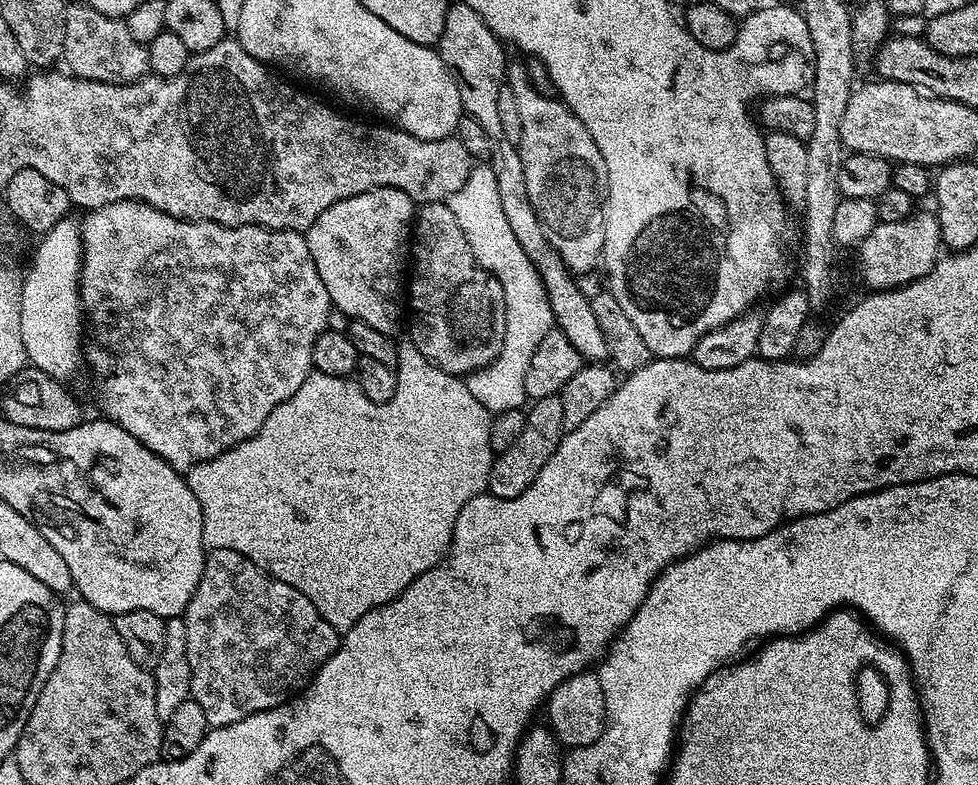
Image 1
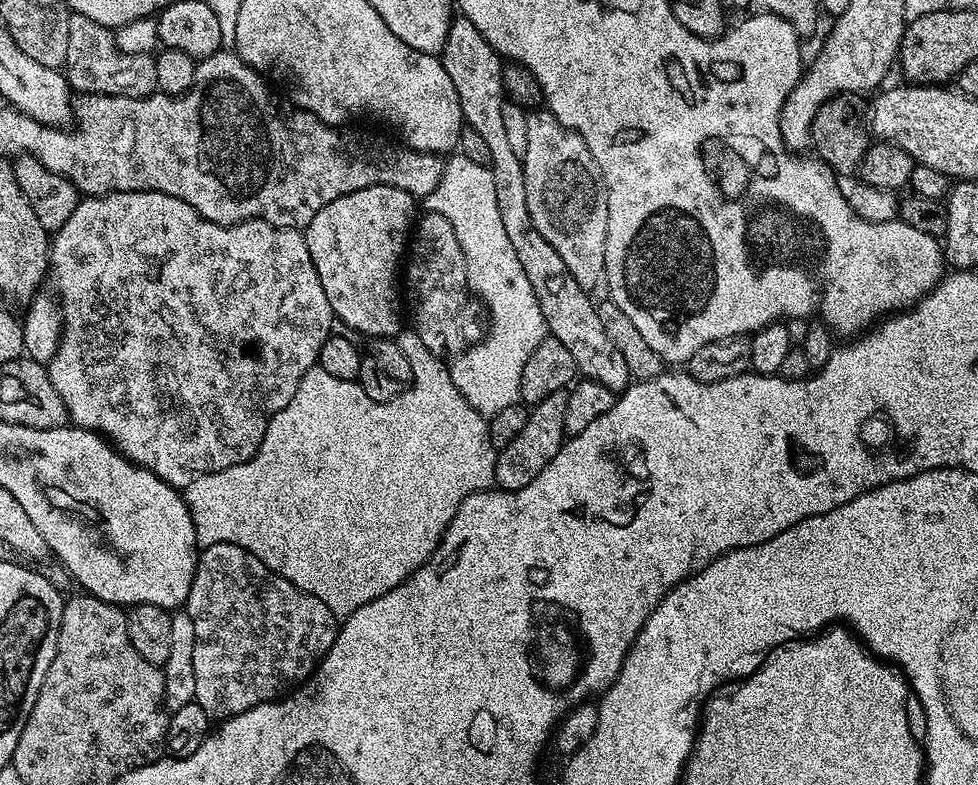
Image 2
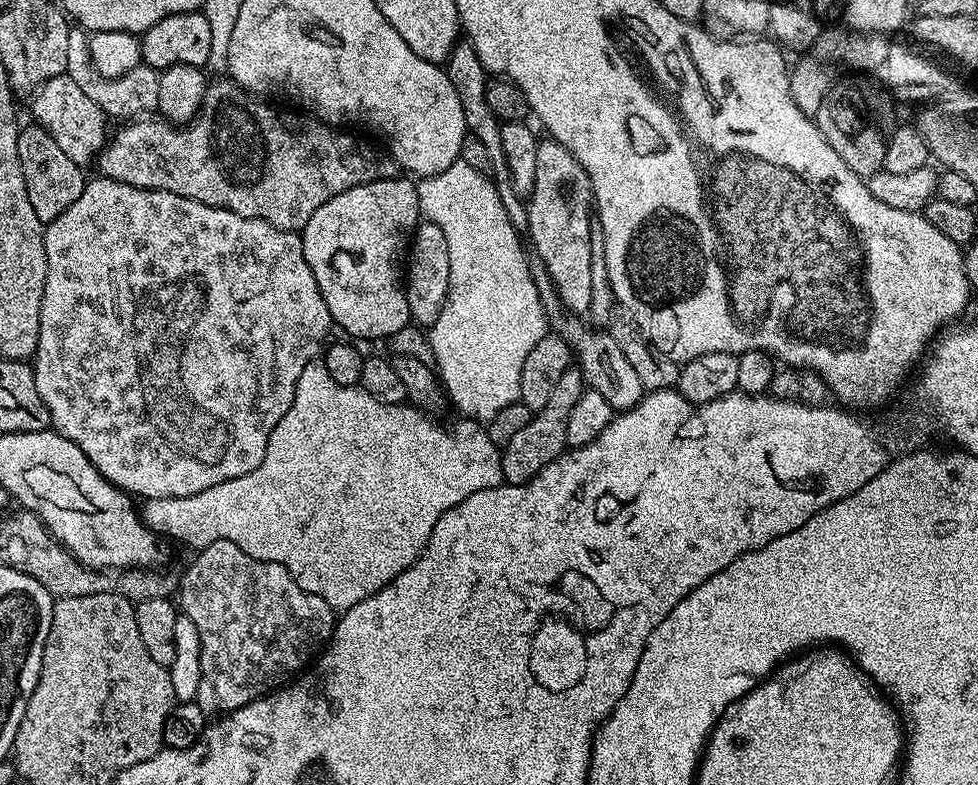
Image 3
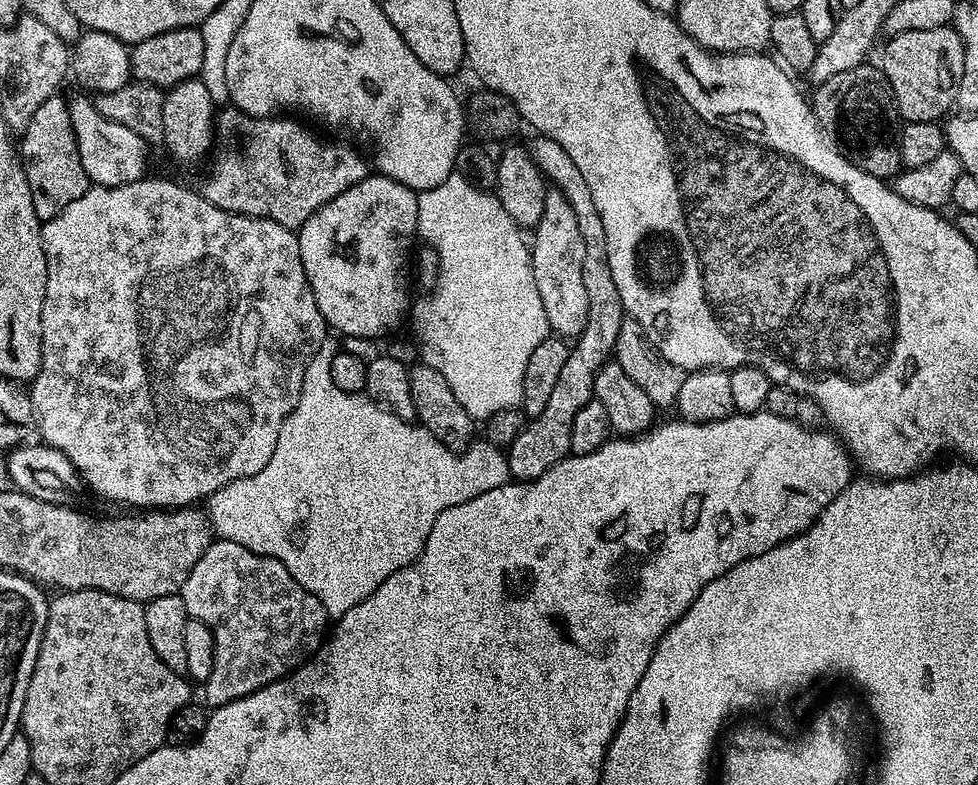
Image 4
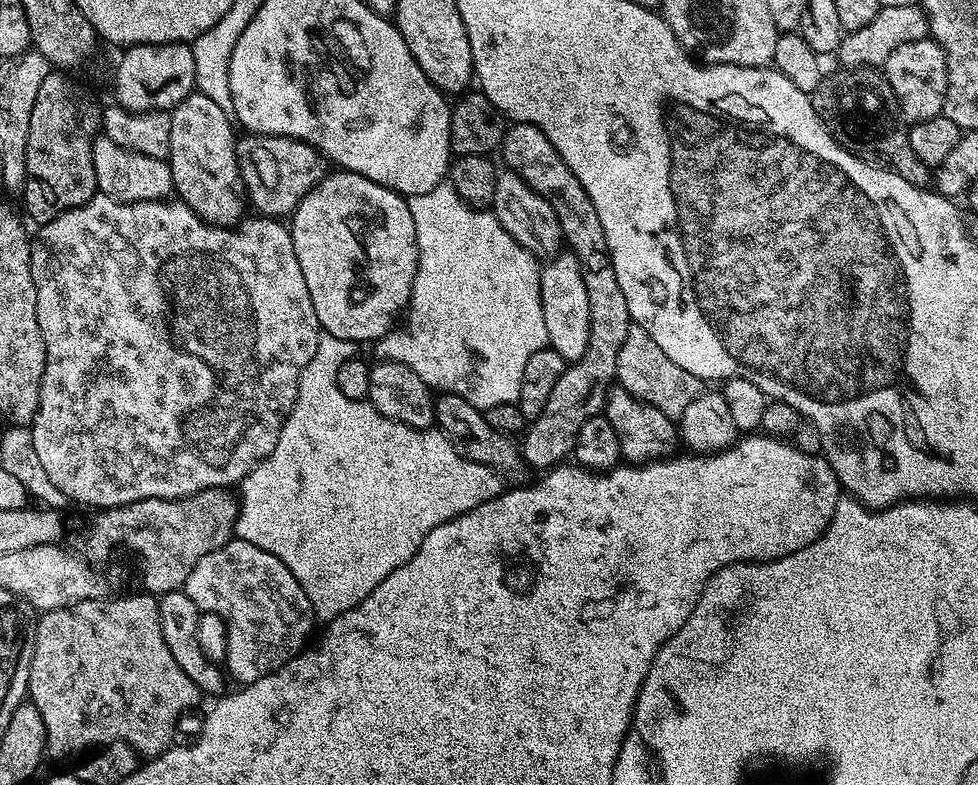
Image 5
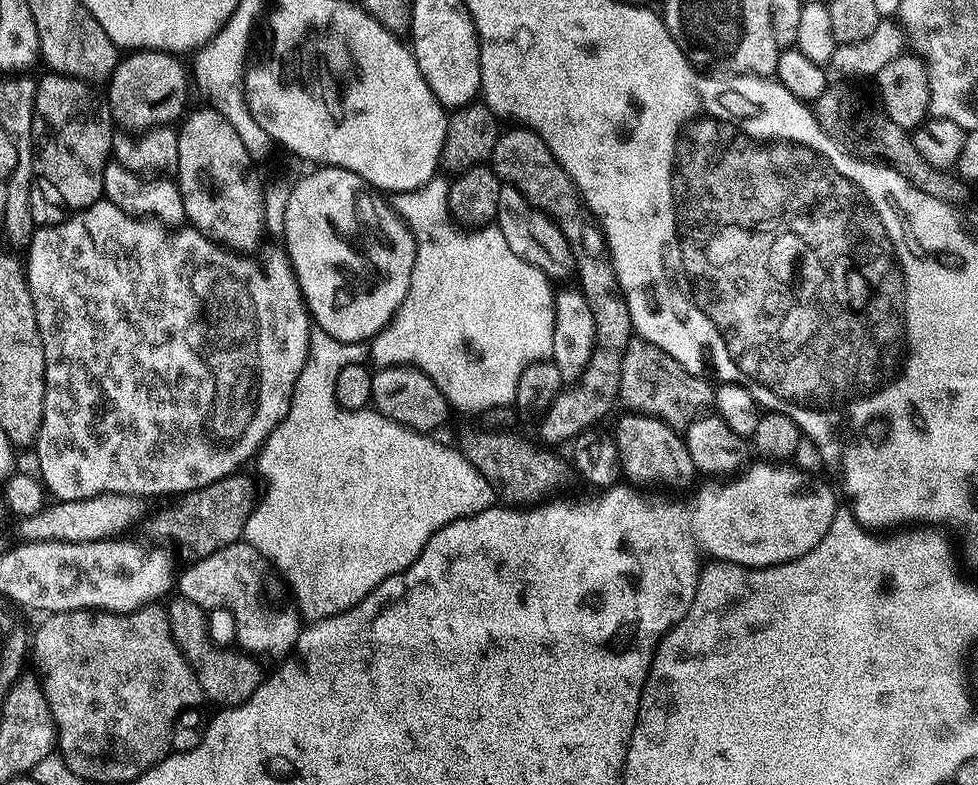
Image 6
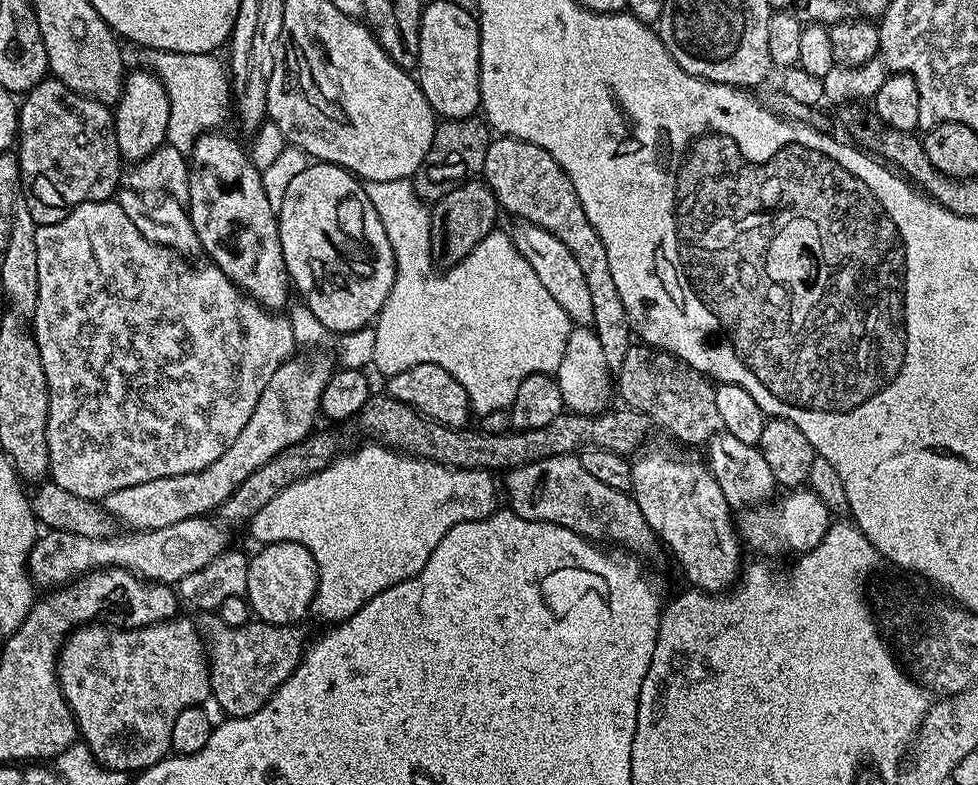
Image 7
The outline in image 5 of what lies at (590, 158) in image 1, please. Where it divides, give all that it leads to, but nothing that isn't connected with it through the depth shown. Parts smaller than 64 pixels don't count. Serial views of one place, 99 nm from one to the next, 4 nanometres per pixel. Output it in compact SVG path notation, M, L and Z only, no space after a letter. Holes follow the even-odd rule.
M557 254L541 267L540 297L550 347L558 350L566 362L582 358L582 354L586 354L586 342L590 342L590 302L576 256Z

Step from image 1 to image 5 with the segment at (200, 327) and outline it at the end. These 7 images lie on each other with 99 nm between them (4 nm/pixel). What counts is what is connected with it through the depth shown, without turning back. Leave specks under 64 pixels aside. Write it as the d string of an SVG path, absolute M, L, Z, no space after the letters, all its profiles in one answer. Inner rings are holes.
M97 194L82 206L71 208L69 212L64 212L49 220L47 224L41 224L35 229L37 232L34 232L34 239L32 240L30 270L34 274L34 286L38 298L38 326L42 330L46 362L42 374L42 390L40 391L38 410L30 427L35 451L39 455L43 469L46 470L55 486L58 486L58 489L62 490L62 493L66 494L72 502L93 504L93 509L103 510L119 508L121 504L133 504L146 498L173 500L179 496L189 496L198 490L236 486L271 454L274 446L278 446L278 434L296 401L298 378L302 378L302 370L306 370L306 362L310 362L310 358L314 358L314 350L318 350L322 329L318 322L318 314L314 314L314 302L310 302L310 290L306 290L306 278L302 278L302 266L298 266L298 254L294 254L294 242L289 225L279 219L259 214L253 215L253 217L253 220L251 218L241 220L235 228L219 228L217 224L207 224L205 220L198 218L198 214L194 214L194 210L190 210L190 206L186 206L178 198L127 204L121 200Z

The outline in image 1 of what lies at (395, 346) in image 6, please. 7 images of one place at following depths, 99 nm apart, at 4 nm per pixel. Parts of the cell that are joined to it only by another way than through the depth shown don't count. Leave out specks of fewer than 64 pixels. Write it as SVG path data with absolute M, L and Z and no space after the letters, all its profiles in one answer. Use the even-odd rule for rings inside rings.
M491 166L473 167L466 182L462 182L462 190L454 190L446 203L450 214L454 214L458 221L458 226L462 226L462 234L466 234L466 242L470 242L474 258L496 281L502 297L504 341L499 341L496 358L492 363L468 373L468 389L470 394L474 394L474 398L478 398L478 402L482 402L489 414L523 409L526 404L526 366L530 366L530 357L538 342L542 342L542 338L546 338L546 334L554 328L544 284L530 258L526 258L526 250L518 246L518 240L510 231L510 222L506 222L502 202L498 199L498 182L494 182L494 170Z

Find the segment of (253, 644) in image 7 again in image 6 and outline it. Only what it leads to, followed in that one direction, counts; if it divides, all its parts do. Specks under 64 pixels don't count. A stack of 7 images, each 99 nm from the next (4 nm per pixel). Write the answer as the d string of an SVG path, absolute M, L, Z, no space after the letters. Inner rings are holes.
M179 594L173 595L168 601L166 607L172 637L188 660L198 686L202 686L205 697L209 701L212 699L216 706L231 706L249 700L266 675L265 669L260 669L261 661L256 656L237 650L235 647L217 646L208 633L208 618L205 609Z

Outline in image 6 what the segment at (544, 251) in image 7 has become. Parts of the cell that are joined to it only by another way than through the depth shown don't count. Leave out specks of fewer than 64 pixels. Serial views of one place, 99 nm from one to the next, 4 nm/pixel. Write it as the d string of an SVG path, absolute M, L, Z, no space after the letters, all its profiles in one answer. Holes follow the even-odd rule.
M511 186L501 187L498 194L498 210L496 211L495 227L502 230L502 238L510 245L510 250L523 261L543 271L551 281L564 280L575 275L576 259L570 250L570 242L562 234L562 230L539 208L530 206L518 189Z

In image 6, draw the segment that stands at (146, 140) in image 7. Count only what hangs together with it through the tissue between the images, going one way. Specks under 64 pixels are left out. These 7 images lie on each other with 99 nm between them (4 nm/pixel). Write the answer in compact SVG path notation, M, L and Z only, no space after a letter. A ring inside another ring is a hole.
M147 50L129 51L121 59L112 77L106 81L108 109L112 111L112 123L117 129L128 134L149 132L152 128L175 125L185 115L189 107L190 74L185 61L183 64L180 60L183 59L171 52Z

